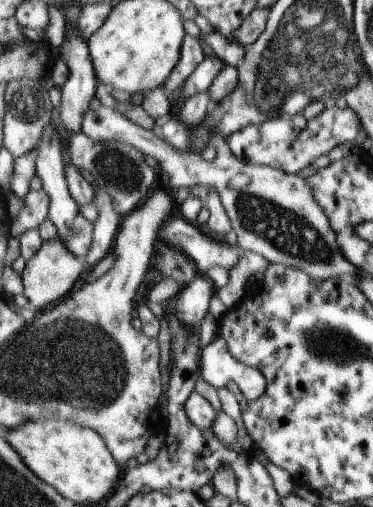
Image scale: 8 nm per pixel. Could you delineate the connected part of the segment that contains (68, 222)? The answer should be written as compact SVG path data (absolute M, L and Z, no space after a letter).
M52 121L52 124L46 126L43 138L44 140L40 144L37 155L36 176L41 181L42 188L48 192L51 198L49 220L55 226L57 236L68 246L68 250L80 258L86 258L90 254L90 248L92 248L93 234L95 233L94 223L86 220L80 214L78 201L70 194L68 181L66 180L62 144L60 144L60 136L56 132L54 121Z

